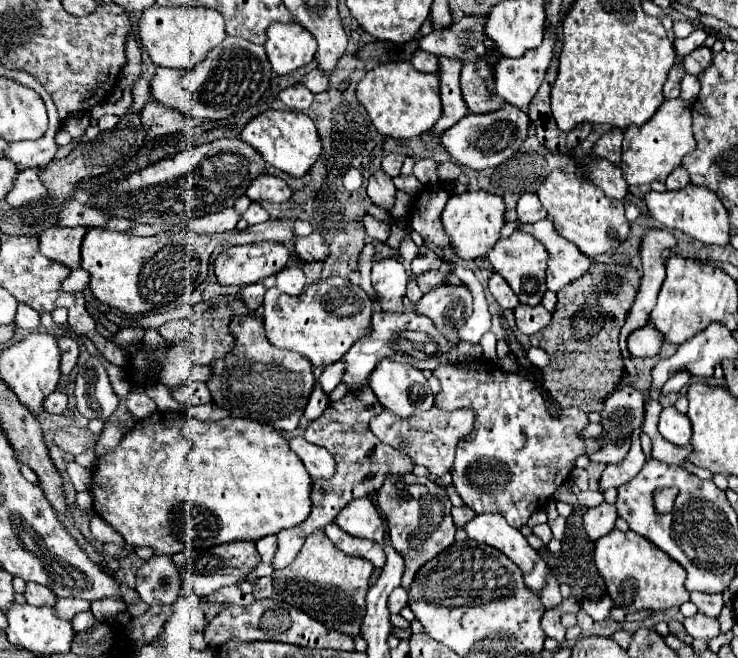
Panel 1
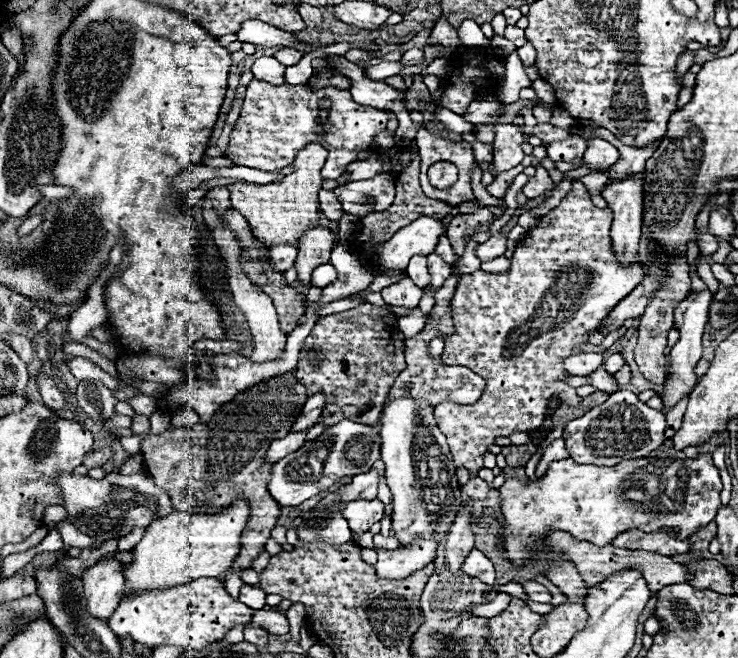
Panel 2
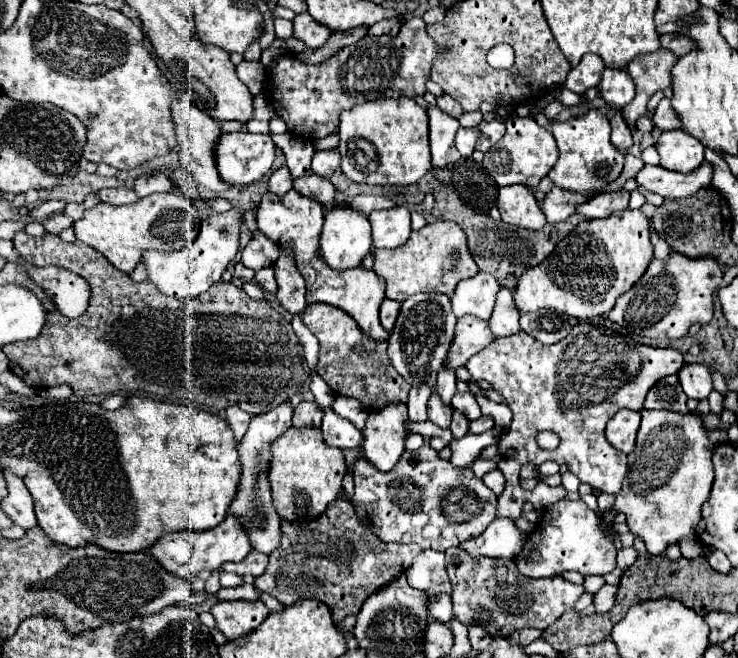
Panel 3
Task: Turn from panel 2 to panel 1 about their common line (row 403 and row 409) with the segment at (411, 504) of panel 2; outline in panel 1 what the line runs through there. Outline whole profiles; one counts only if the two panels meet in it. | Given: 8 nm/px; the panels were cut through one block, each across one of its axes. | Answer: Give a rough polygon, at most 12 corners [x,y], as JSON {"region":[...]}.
{"region":[[380,360],[368,384],[402,418],[434,404],[410,364]]}

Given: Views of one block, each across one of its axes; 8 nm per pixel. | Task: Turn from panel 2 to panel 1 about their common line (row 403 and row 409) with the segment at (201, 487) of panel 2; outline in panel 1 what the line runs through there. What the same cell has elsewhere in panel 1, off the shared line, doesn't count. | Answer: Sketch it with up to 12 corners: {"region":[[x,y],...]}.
{"region":[[258,314],[234,316],[212,364],[214,404],[292,432],[316,382],[274,348]]}

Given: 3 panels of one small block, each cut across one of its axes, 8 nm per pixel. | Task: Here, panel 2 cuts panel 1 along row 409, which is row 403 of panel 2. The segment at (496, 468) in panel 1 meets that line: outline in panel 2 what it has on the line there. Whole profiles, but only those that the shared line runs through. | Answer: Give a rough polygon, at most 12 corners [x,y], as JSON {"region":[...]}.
{"region":[[584,184],[462,276],[440,358],[486,380],[434,416],[476,476],[580,404],[562,360],[644,280]]}

